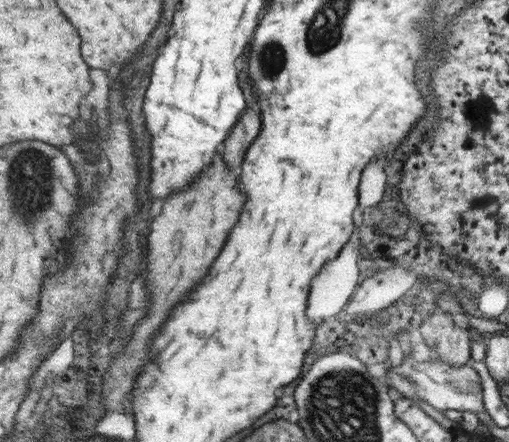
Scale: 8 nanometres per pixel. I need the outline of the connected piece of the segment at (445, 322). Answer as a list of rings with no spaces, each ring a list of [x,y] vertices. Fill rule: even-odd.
[[[442,313],[424,321],[421,336],[430,348],[431,361],[446,361],[446,364],[464,366],[471,357],[470,327],[458,327],[453,315]]]

